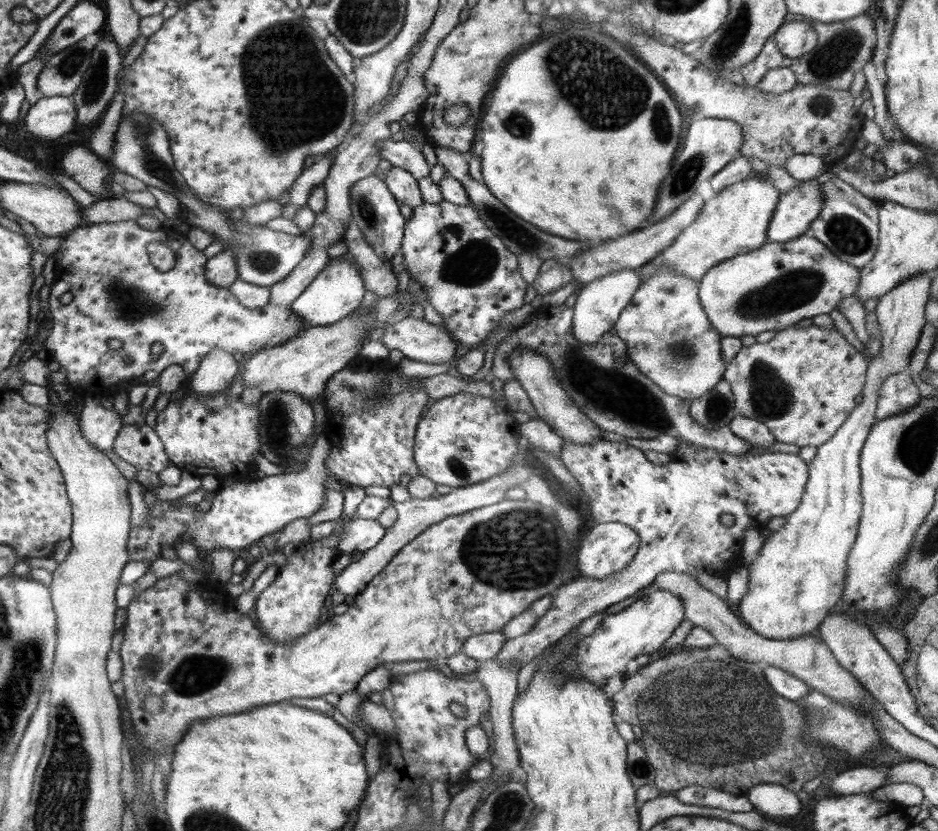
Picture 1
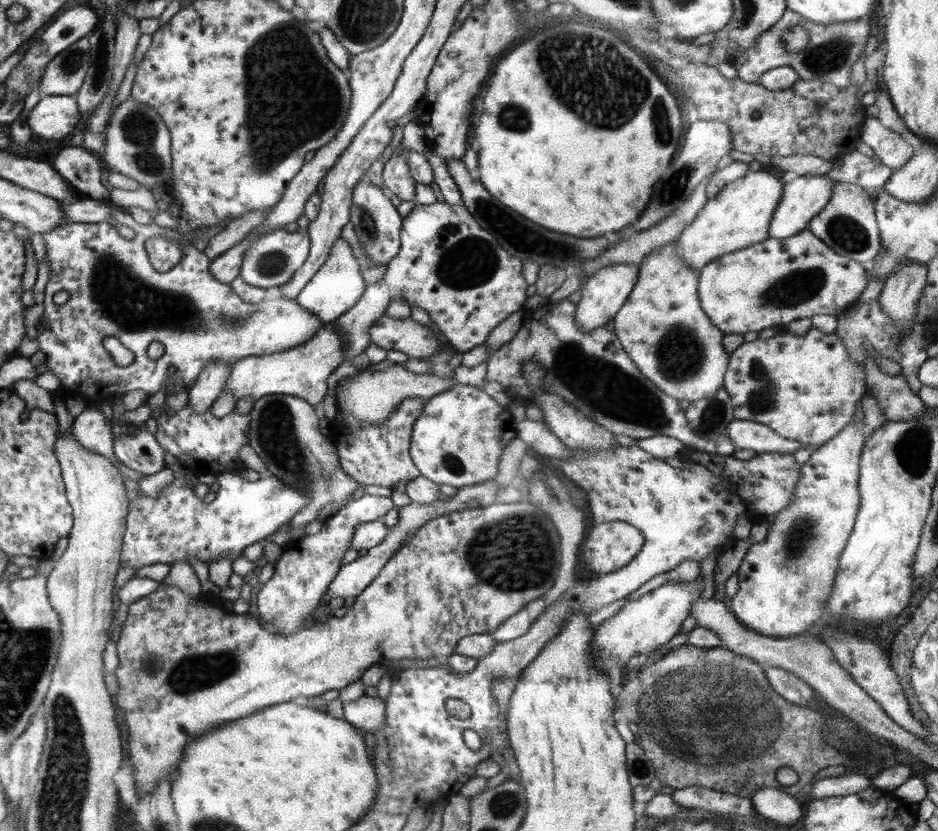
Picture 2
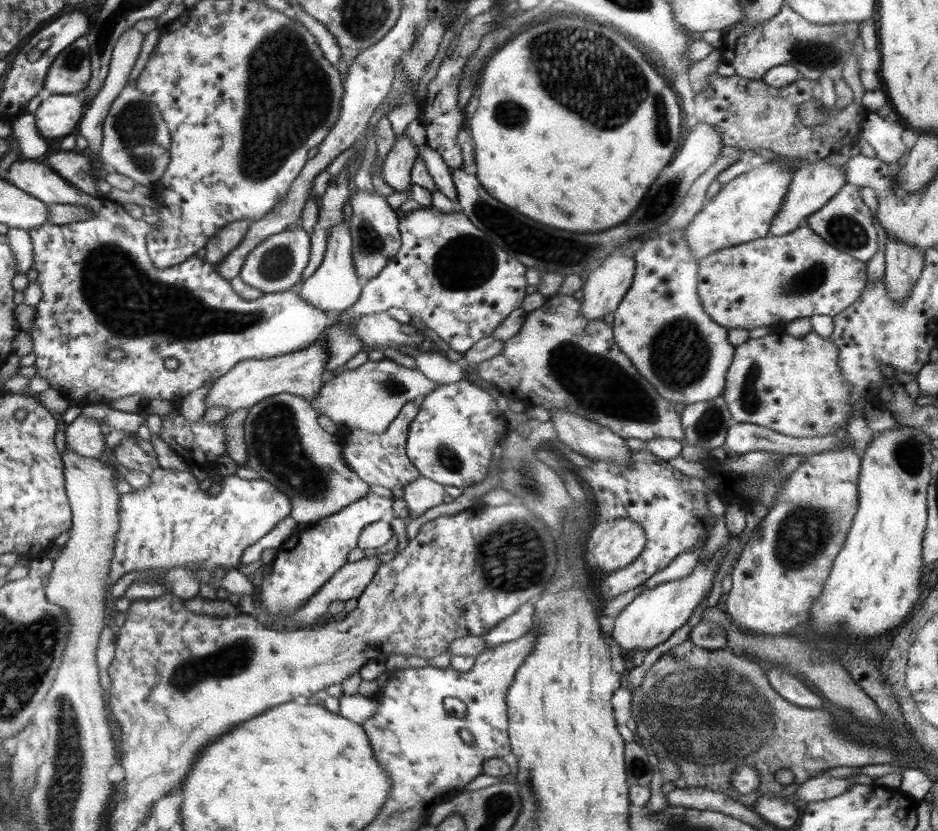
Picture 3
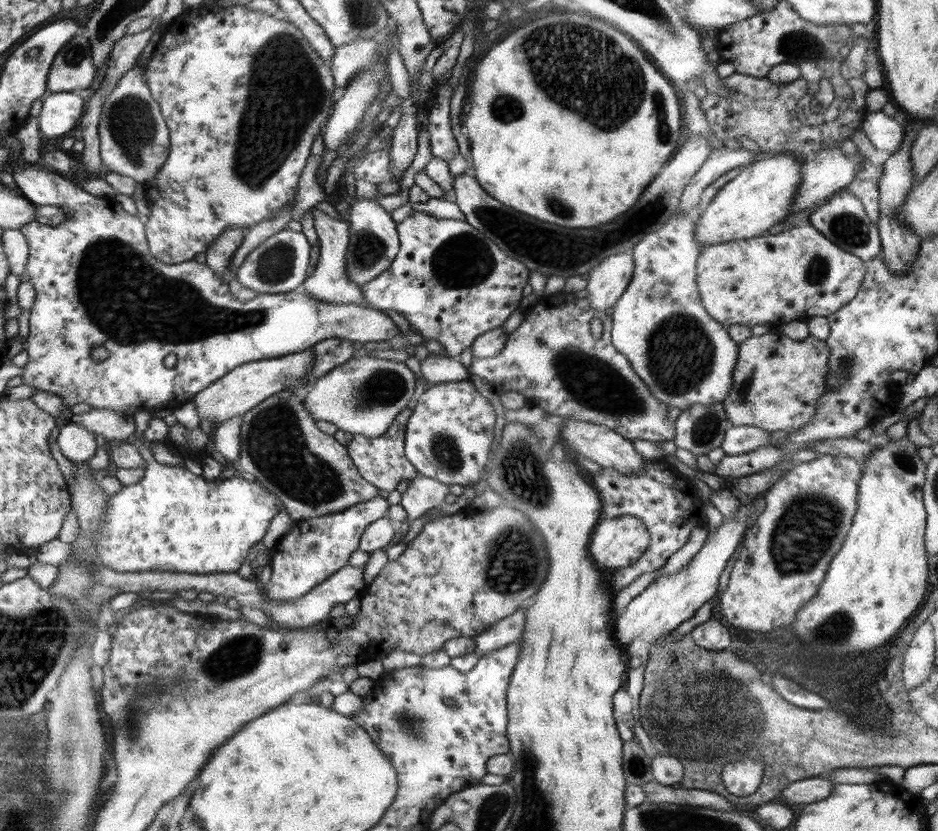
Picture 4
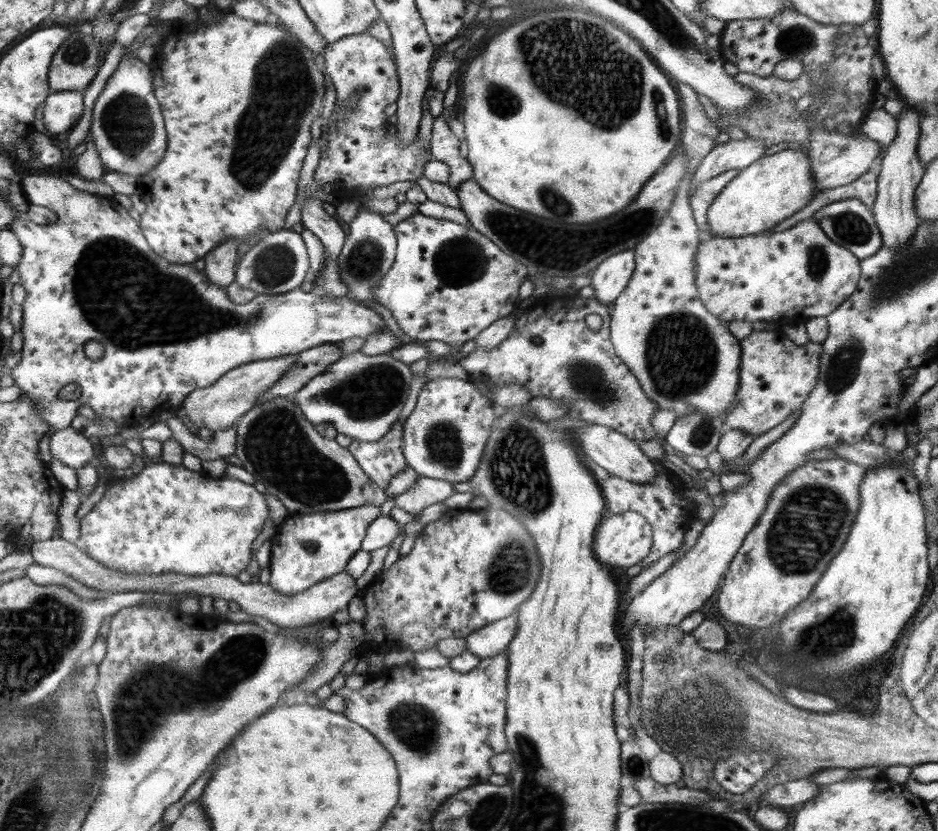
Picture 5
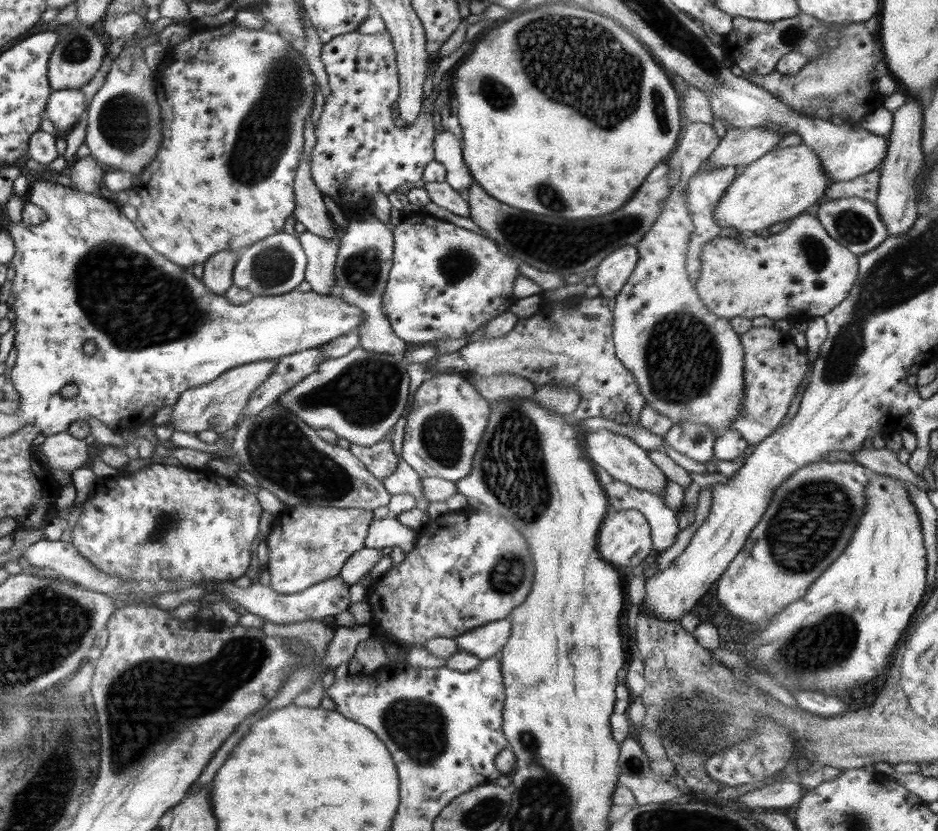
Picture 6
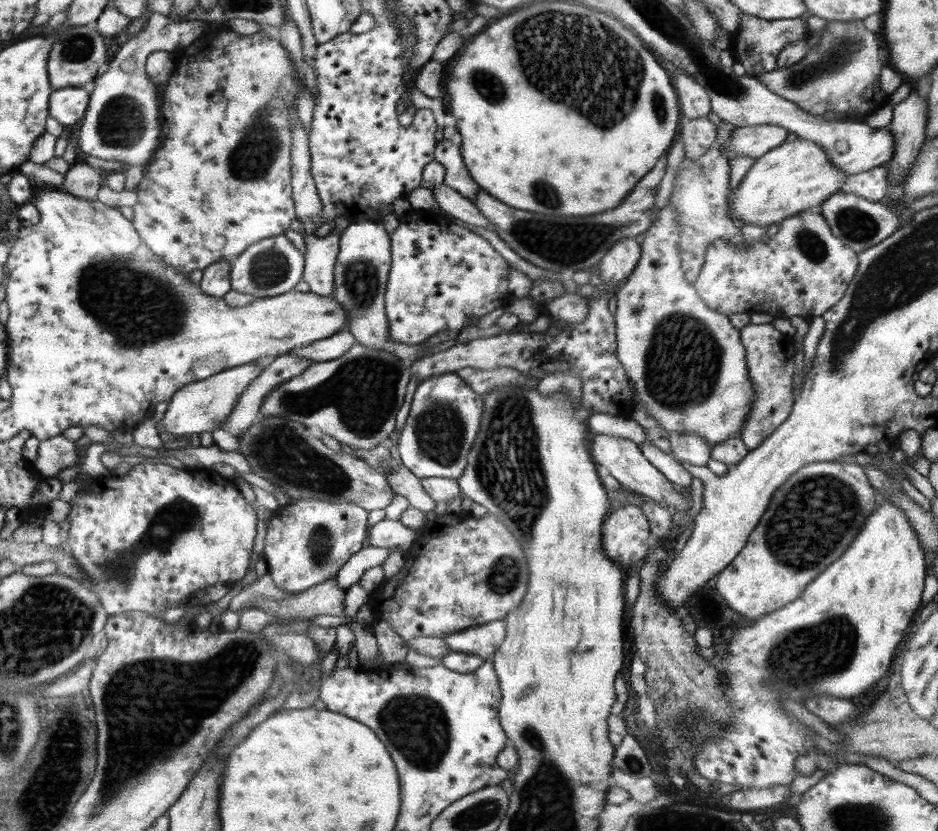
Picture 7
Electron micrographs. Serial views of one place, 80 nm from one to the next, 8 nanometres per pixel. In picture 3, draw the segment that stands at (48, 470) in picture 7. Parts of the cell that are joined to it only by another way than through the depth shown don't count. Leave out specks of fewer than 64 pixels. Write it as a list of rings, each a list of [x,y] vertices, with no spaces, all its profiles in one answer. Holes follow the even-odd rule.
[[[78,416],[71,424],[65,428],[65,444],[71,451],[74,451],[82,458],[96,458],[105,456],[110,452],[105,440],[106,434],[102,431],[98,422],[94,418]]]

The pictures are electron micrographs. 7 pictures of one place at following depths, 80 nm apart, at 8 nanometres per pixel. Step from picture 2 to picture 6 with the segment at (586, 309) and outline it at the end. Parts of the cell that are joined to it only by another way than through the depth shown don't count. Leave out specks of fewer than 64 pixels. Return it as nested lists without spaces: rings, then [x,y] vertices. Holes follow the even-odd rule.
[[[634,244],[621,246],[610,253],[597,266],[595,274],[595,284],[600,288],[600,296],[608,299],[614,298],[620,292],[620,289],[626,284],[632,271],[636,268],[638,262],[638,249]]]

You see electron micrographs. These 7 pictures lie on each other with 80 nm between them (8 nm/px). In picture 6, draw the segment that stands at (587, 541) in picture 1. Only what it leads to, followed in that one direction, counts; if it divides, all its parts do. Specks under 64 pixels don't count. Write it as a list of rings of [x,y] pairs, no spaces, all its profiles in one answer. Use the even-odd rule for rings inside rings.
[[[618,510],[605,516],[597,551],[612,565],[638,566],[652,552],[651,529],[639,510]]]

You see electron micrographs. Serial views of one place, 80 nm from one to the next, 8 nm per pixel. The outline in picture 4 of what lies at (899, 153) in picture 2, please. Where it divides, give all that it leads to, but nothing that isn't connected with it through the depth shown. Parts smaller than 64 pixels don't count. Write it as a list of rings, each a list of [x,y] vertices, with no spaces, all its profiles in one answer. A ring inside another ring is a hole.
[[[882,110],[867,111],[860,129],[876,150],[888,154],[894,154],[900,148],[905,133],[899,117],[888,116]]]

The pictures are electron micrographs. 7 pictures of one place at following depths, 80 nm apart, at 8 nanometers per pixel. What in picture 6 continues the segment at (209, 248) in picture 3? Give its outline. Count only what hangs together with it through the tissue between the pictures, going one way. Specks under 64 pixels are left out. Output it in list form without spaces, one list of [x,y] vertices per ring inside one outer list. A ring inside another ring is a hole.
[[[232,250],[218,251],[204,263],[201,281],[208,290],[223,295],[233,285],[233,268],[237,258]]]

